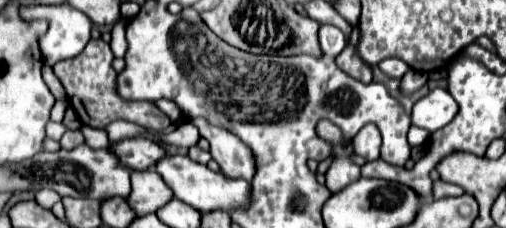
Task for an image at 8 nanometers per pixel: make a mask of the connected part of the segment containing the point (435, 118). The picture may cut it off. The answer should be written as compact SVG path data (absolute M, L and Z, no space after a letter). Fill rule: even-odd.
M436 88L414 104L412 124L436 132L438 128L442 128L446 122L454 118L454 114L458 112L456 108L458 108L456 100L452 100L450 92Z

